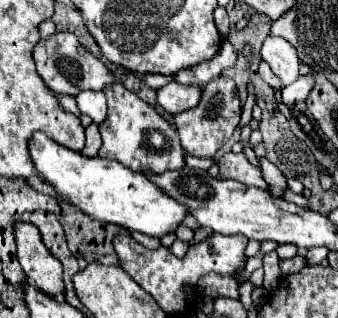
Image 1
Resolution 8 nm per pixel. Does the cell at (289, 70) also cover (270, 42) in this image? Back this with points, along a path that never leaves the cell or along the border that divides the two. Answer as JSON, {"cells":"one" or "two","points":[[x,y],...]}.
{"cells":"one","points":[[285,55]]}

